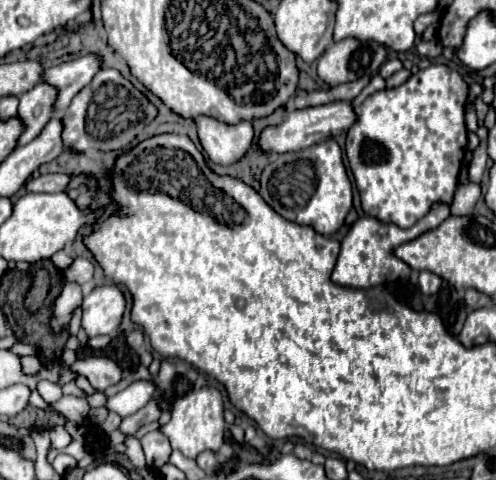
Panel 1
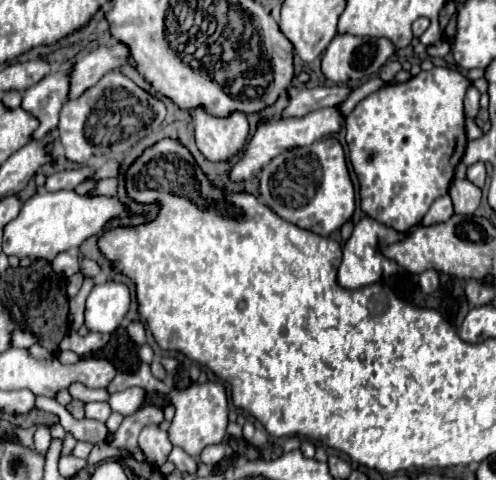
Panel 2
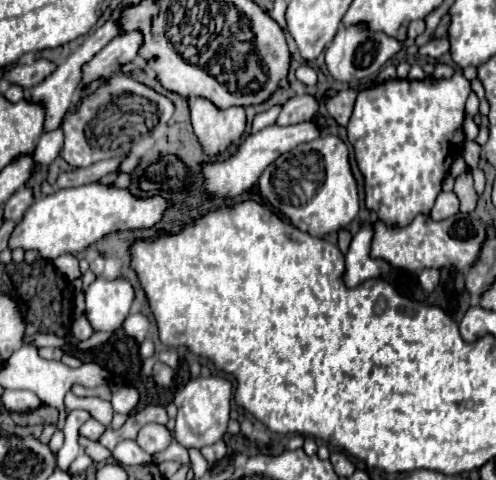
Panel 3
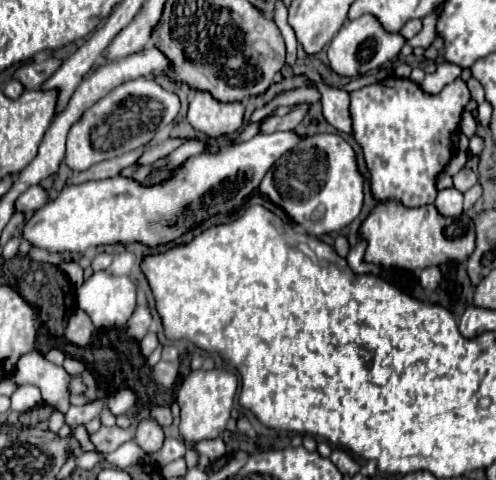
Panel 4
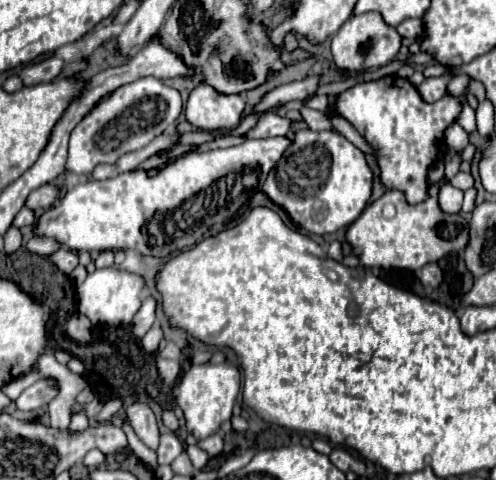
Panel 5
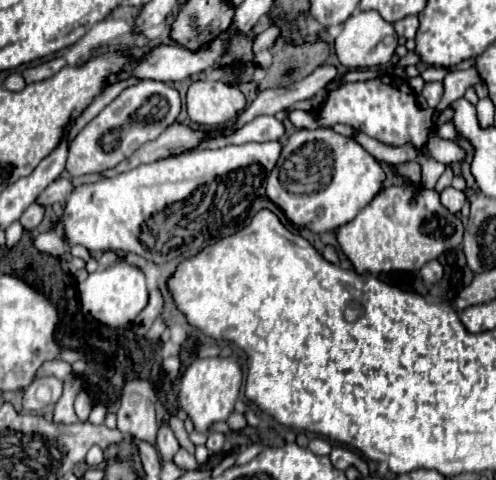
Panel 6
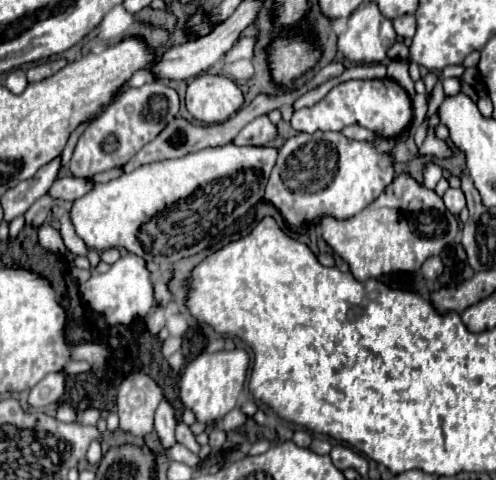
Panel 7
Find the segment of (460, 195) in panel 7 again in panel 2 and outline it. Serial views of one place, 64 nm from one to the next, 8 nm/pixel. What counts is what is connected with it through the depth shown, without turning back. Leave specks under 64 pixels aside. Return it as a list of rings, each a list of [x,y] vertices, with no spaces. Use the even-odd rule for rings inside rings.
[[[450,194],[440,196],[432,208],[428,210],[428,214],[422,218],[422,224],[438,224],[438,222],[446,222],[450,216],[454,214],[454,202],[450,198]]]

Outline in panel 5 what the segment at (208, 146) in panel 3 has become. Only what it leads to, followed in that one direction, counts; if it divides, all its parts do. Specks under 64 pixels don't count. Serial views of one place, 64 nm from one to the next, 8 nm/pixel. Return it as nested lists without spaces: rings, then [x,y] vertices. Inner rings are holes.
[[[200,82],[188,96],[186,120],[200,130],[230,130],[238,126],[244,112],[244,98],[240,94],[224,96],[210,84]]]

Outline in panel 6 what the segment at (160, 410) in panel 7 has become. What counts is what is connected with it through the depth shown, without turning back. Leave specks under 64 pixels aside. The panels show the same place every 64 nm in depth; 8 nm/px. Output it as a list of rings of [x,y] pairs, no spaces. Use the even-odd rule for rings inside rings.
[[[168,420],[160,424],[156,444],[158,444],[158,450],[160,450],[160,454],[162,454],[164,460],[172,460],[172,456],[174,456],[176,450],[180,448],[180,444],[178,444],[178,440],[176,440],[170,424],[168,424]]]

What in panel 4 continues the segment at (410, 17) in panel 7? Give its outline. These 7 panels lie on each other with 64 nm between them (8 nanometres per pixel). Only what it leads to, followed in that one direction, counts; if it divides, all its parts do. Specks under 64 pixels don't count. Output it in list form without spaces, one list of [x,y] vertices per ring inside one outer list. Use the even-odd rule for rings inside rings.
[[[408,20],[408,22],[402,26],[400,34],[402,34],[406,40],[410,40],[410,38],[416,36],[420,30],[422,30],[422,20]]]

